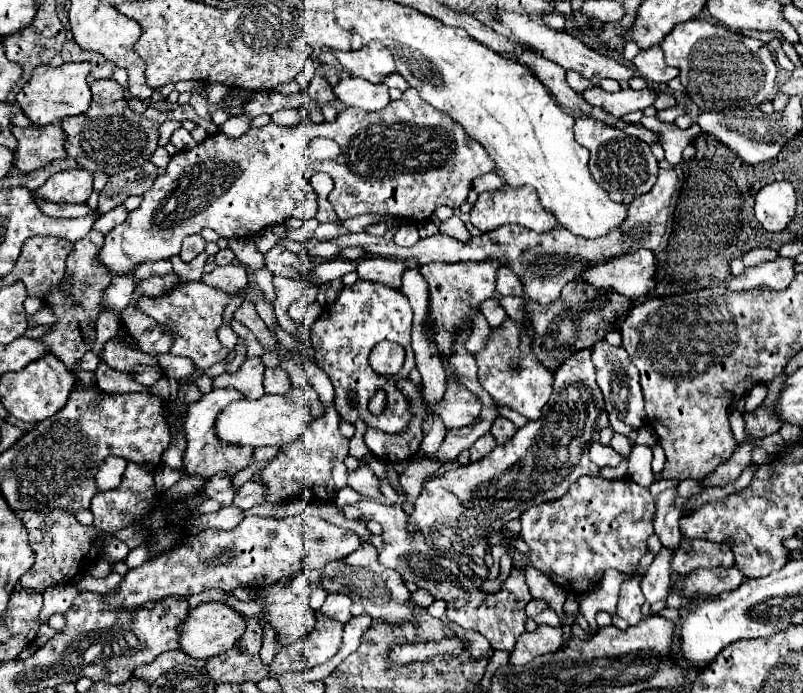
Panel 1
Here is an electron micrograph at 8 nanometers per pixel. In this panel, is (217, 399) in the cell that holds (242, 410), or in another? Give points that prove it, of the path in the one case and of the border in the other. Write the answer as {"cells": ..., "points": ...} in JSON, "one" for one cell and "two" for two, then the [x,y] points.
{"cells":"two","points":[[245,397],[237,402],[232,402],[220,412],[216,420],[215,429],[221,443],[255,447]]}

